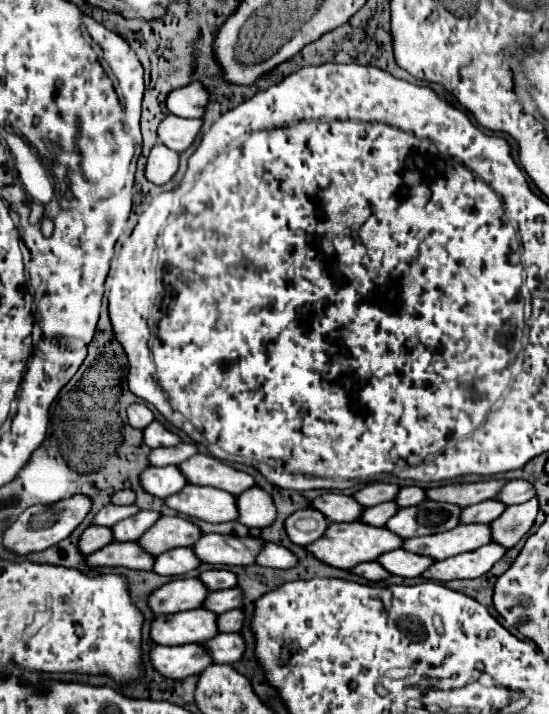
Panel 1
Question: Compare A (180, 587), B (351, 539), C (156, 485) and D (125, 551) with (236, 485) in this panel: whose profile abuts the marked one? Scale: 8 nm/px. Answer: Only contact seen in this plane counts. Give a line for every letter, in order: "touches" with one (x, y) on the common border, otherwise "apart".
A: apart
B: apart
C: touches (183, 473)
D: apart

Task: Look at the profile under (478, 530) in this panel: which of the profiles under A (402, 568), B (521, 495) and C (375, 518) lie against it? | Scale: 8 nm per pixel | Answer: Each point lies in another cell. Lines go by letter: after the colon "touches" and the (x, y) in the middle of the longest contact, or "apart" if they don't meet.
A: touches (419, 553)
B: apart
C: apart

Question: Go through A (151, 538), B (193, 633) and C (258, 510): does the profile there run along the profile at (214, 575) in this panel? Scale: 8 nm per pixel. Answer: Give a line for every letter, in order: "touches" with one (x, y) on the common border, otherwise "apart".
A: apart
B: apart
C: apart

